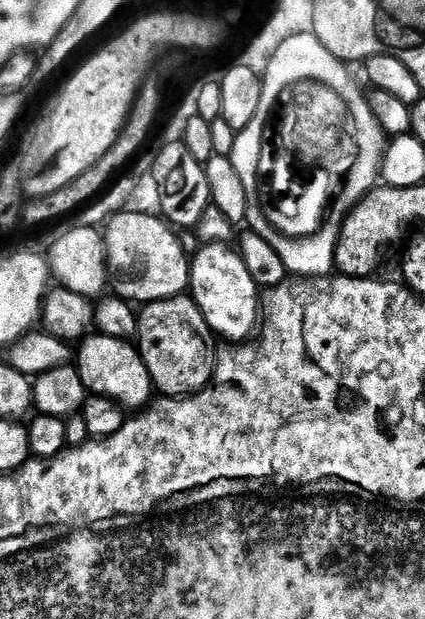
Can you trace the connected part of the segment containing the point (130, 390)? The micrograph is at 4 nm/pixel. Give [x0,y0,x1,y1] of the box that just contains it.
[75,333,155,409]

